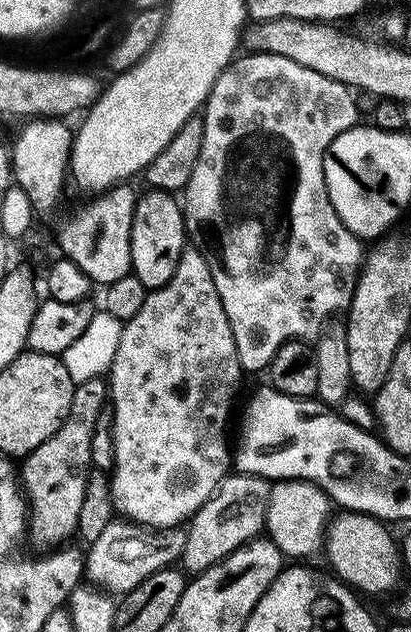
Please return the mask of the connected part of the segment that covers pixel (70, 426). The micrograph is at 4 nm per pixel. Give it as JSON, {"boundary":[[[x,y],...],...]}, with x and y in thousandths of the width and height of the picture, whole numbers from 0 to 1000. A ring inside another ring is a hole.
{"boundary":[[[253,597],[185,606],[173,627],[173,652],[148,676],[85,715],[61,720],[46,737],[46,761],[66,796],[66,851],[100,867],[139,867],[187,845],[192,804],[224,739],[224,693],[243,649],[260,638],[260,604]]]}

